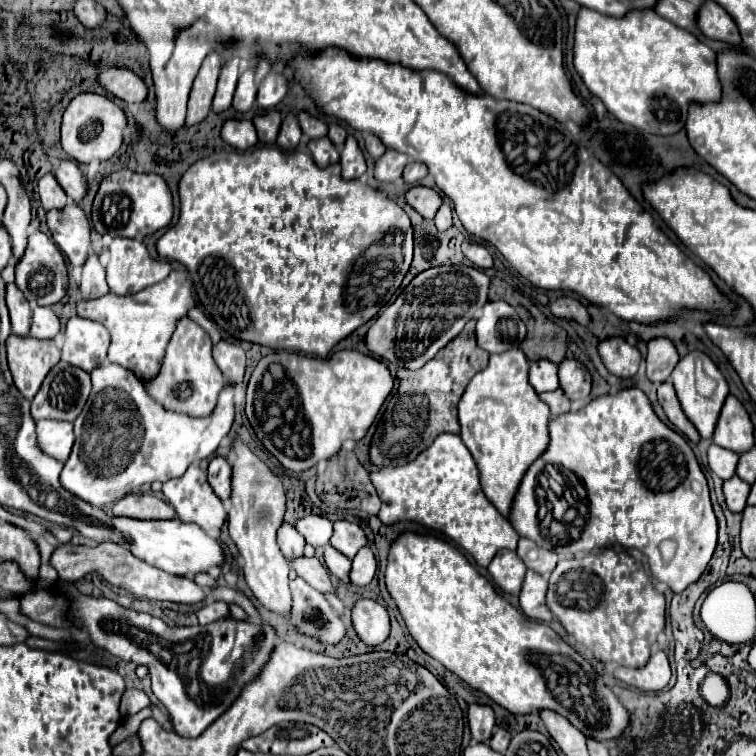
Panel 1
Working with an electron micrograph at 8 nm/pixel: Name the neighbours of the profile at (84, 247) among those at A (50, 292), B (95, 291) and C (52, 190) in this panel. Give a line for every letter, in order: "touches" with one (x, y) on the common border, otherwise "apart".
A: touches (59, 248)
B: touches (87, 257)
C: touches (57, 210)

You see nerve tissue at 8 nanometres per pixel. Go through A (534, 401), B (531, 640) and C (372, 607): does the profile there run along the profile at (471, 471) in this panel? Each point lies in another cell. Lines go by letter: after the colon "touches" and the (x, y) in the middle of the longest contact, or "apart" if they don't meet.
A: touches (480, 477)
B: touches (458, 546)
C: apart

